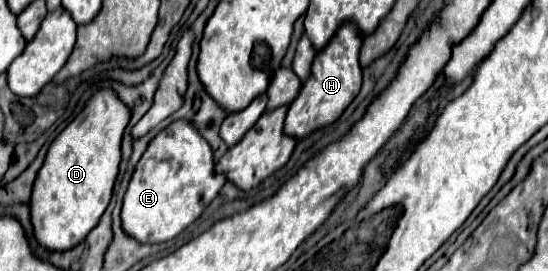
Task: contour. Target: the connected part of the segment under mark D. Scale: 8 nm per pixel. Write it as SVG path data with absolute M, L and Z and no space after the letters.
M99 89L93 97L85 103L83 111L55 137L51 143L45 163L37 173L33 195L31 195L31 223L35 229L35 237L41 245L53 251L67 251L81 243L87 233L99 223L103 211L109 205L113 185L119 173L121 163L121 139L123 131L131 119L131 111L123 105L113 89Z

